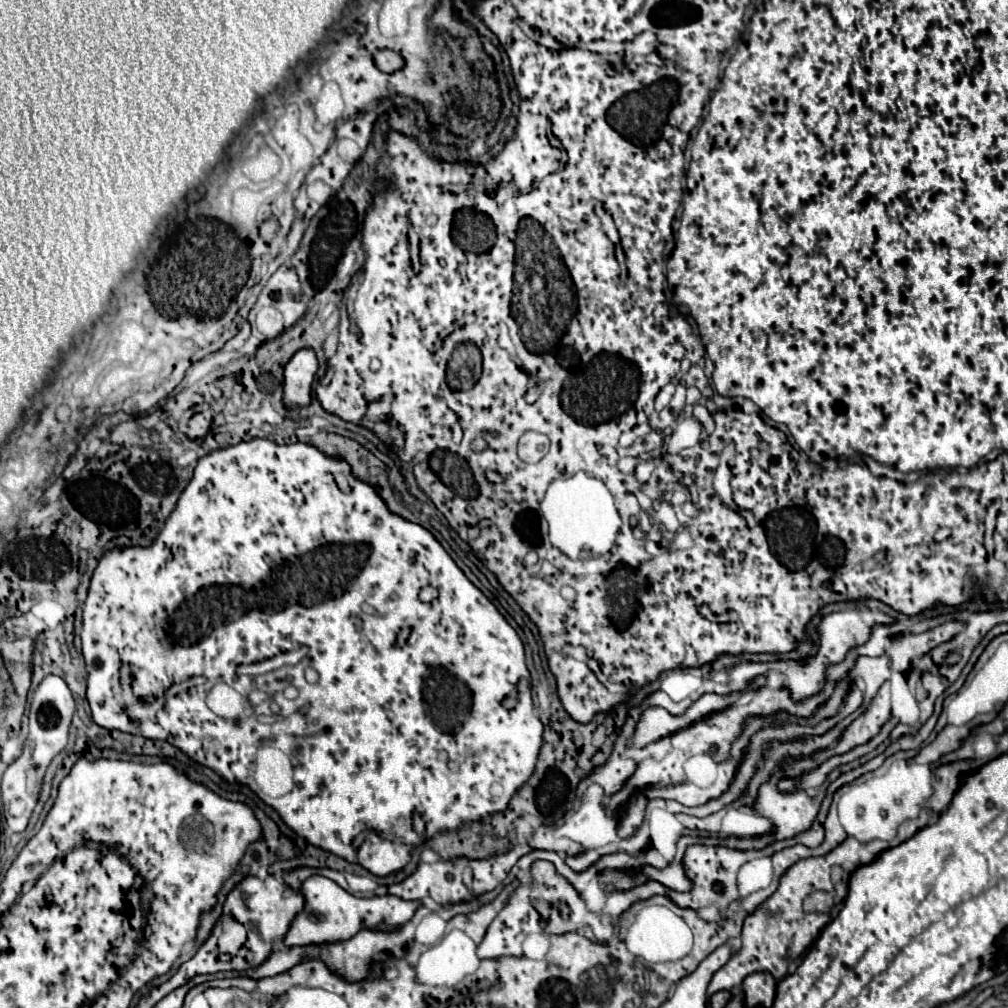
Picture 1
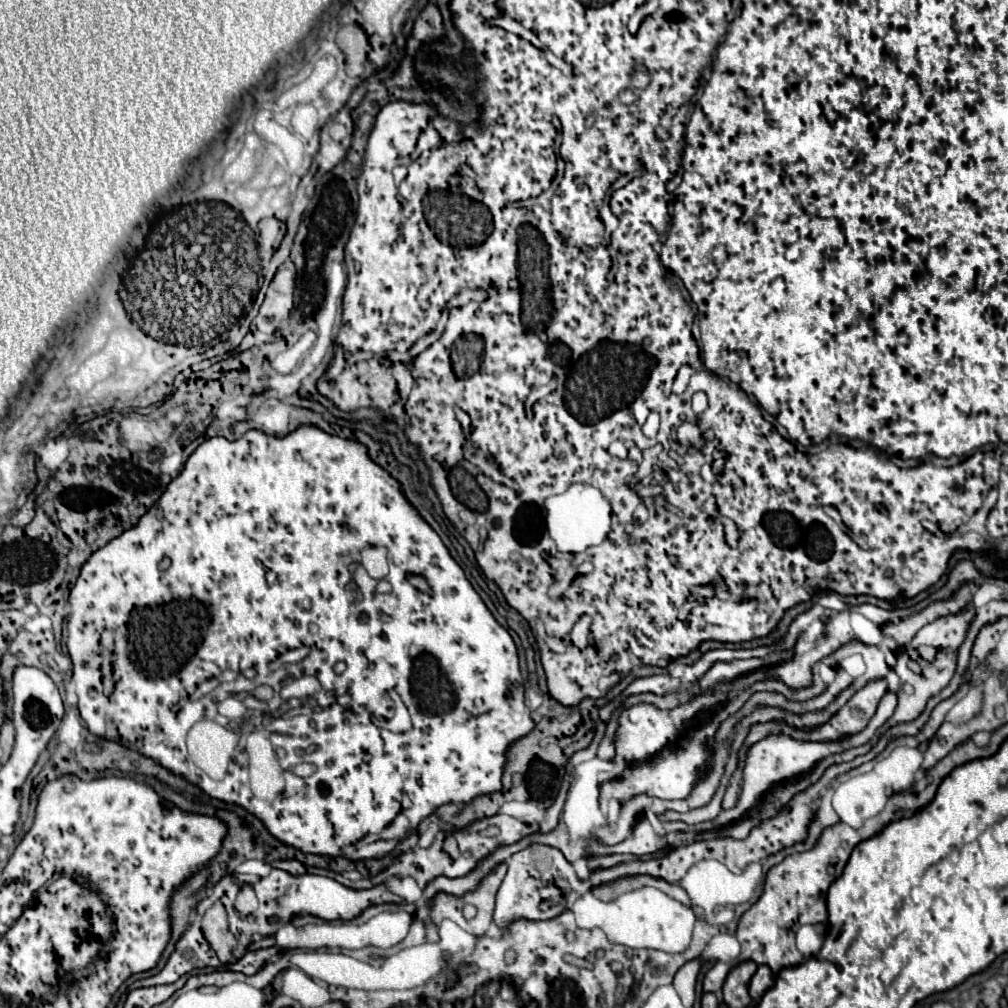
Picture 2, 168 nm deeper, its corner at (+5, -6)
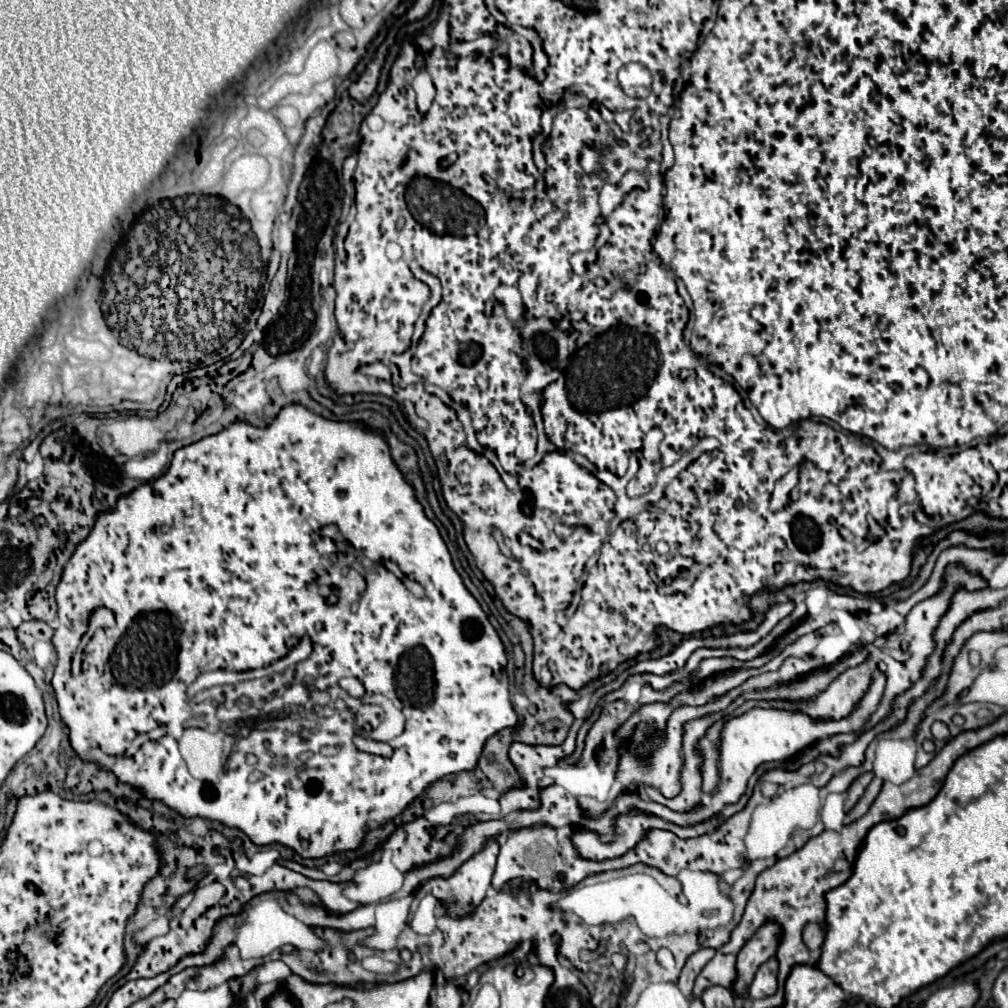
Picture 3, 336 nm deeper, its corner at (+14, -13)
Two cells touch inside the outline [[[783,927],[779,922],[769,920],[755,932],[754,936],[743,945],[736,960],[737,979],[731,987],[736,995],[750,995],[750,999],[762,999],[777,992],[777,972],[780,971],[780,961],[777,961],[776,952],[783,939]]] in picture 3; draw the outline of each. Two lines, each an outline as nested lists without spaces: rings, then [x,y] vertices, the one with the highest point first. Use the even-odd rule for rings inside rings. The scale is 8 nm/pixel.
[[[769,920],[755,932],[754,936],[743,945],[736,960],[737,979],[731,987],[736,995],[746,995],[749,986],[761,964],[776,956],[783,939],[783,927],[779,922]]]
[[[776,956],[761,964],[748,989],[750,999],[762,999],[774,995],[778,988],[777,972],[779,971],[780,961],[777,961]]]

